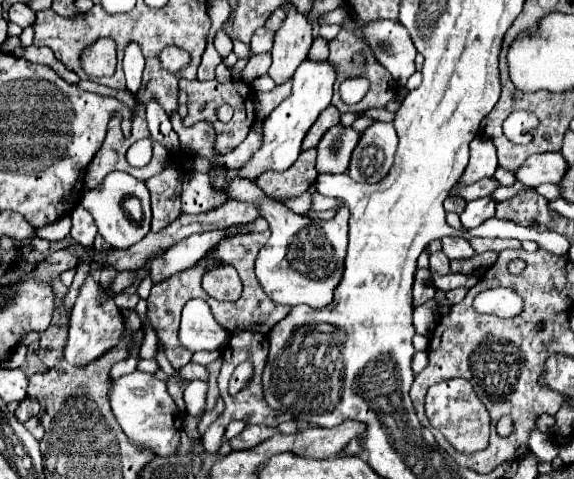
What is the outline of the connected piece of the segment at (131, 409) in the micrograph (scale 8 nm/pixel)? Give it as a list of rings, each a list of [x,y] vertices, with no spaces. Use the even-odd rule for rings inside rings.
[[[133,371],[133,373],[123,375],[117,381],[113,381],[113,389],[111,389],[109,397],[111,397],[113,413],[115,413],[121,429],[127,433],[127,437],[131,441],[135,441],[137,445],[149,447],[159,457],[169,457],[175,453],[175,449],[179,445],[183,417],[181,417],[179,407],[167,393],[165,381],[157,379],[151,373]]]

